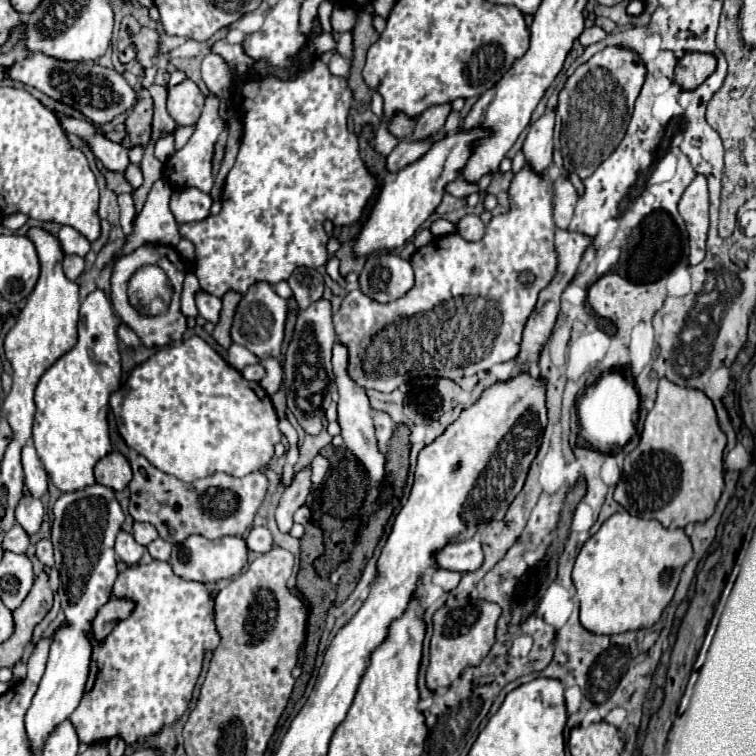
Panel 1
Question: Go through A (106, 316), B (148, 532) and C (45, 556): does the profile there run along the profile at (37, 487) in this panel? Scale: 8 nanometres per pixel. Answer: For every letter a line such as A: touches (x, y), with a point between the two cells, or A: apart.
A: touches (40, 460)
B: apart
C: apart

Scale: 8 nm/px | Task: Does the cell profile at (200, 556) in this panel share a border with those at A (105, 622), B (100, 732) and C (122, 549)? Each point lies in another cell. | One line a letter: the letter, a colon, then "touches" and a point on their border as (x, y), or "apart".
A: apart
B: touches (187, 579)
C: apart

